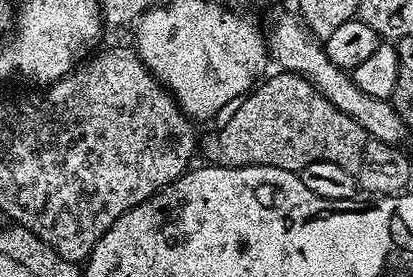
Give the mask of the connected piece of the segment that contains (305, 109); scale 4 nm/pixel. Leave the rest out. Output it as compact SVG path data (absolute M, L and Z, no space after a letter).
M276 72L276 75L265 77L240 102L238 112L226 120L226 124L219 127L208 139L203 139L202 154L213 166L269 166L299 172L306 168L306 164L314 164L318 160L326 160L330 164L338 164L338 168L346 168L346 172L359 175L362 164L362 152L366 148L369 137L367 132L346 112L334 108L322 92L315 90L301 74Z

